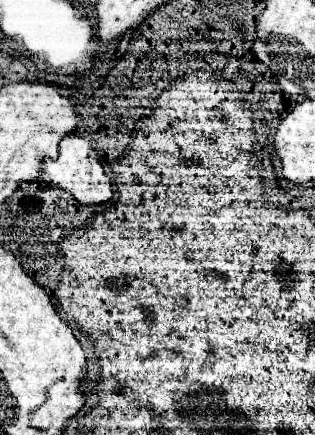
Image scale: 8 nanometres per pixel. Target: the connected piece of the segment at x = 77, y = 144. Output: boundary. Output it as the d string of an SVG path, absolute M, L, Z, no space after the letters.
M67 135L59 145L59 157L55 160L44 161L42 169L47 173L49 183L65 189L83 205L107 203L111 197L111 181L105 175L105 169L97 151L91 147L89 141L85 141L79 135Z

